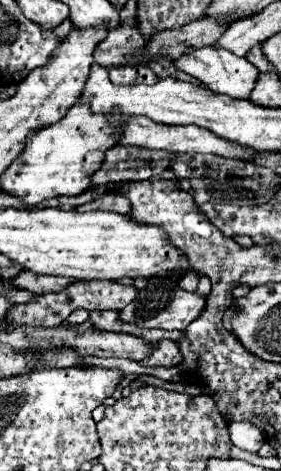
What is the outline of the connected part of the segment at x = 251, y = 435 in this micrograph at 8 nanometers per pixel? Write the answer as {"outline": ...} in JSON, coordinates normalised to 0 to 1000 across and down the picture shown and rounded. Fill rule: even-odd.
{"outline":[[[822,898],[815,919],[829,945],[897,962],[915,962],[922,949],[943,941],[943,924],[893,898]]]}

